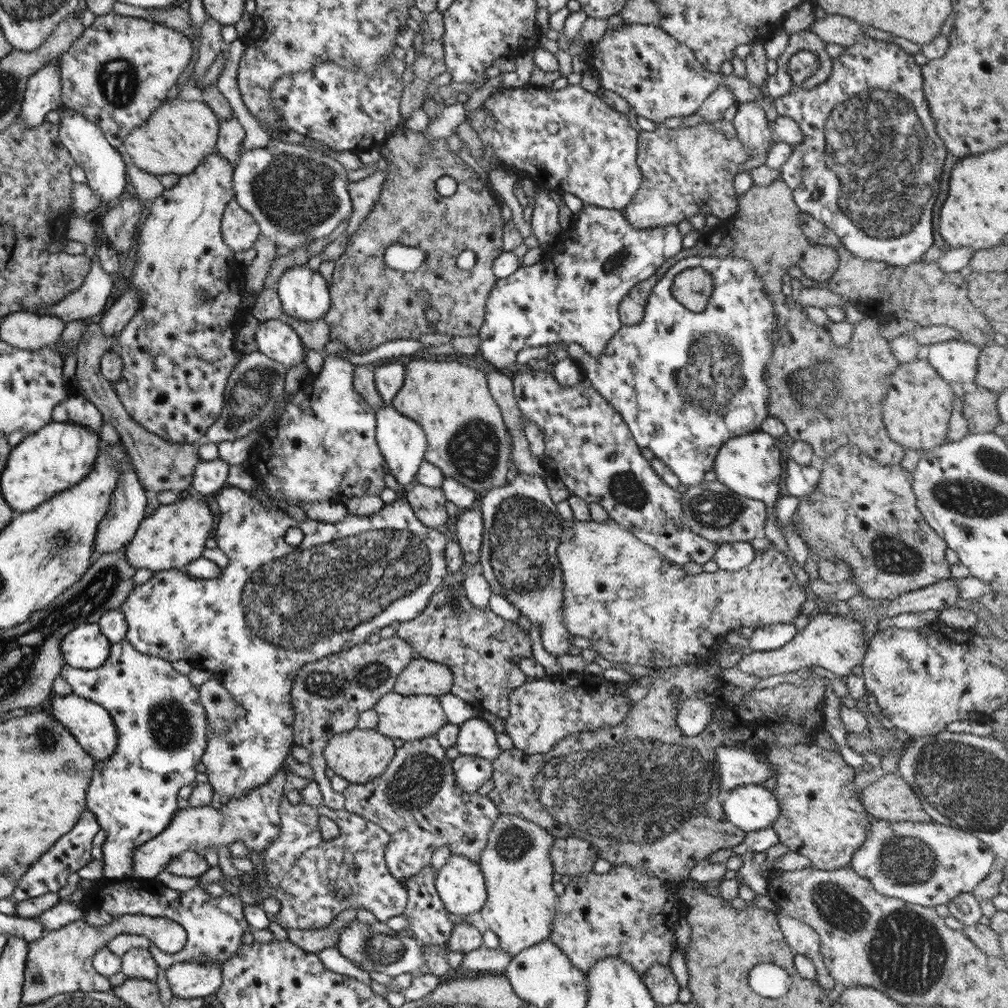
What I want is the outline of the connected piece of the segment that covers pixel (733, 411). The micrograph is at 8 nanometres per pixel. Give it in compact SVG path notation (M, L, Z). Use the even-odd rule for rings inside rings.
M713 256L705 257L685 257L678 260L673 266L670 266L661 278L655 282L645 308L643 308L643 318L637 324L621 325L617 332L605 343L605 349L593 357L577 343L569 343L566 345L567 356L579 366L583 381L587 382L588 386L593 387L605 401L608 402L615 412L620 415L626 428L629 430L631 439L637 447L644 447L653 452L654 456L665 464L673 475L678 478L678 482L685 486L697 485L702 481L703 475L707 471L712 470L713 460L719 448L731 438L735 436L743 436L745 434L758 431L758 427L762 421L768 416L766 414L766 397L769 394L767 382L763 378L765 365L771 363L773 354L773 342L776 338L775 331L776 315L773 312L773 306L769 302L768 293L763 286L763 280L759 280L759 276L755 274L755 270L751 262L747 262L745 258L725 257L717 258ZM699 267L707 271L713 277L713 292L705 304L705 310L694 313L687 310L679 301L676 301L671 292L673 279L682 270Z

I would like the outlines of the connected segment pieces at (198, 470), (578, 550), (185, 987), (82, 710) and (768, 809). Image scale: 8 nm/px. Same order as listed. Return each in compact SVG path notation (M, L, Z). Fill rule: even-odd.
M221 458L207 462L200 460L193 470L190 487L197 496L215 495L226 485L227 474L228 465Z
M572 519L567 528L571 528L570 540L564 538L556 544L563 580L563 626L571 636L588 638L591 654L613 663L639 664L653 673L657 669L706 662L718 653L728 632L791 623L800 614L799 608L806 599L804 591L797 587L791 566L777 549L754 553L753 560L736 571L717 569L690 575L684 572L682 566L655 553L611 520Z
M179 962L165 969L172 996L194 999L215 994L221 985L221 962Z
M50 693L44 705L45 710L71 731L71 735L77 739L79 746L89 756L92 756L93 759L105 762L105 760L109 760L115 754L115 748L117 748L117 729L115 729L115 725L111 721L111 715L107 713L105 708L73 693L65 694L65 696Z
M743 784L721 796L721 809L733 826L745 834L771 827L779 816L779 805L773 792L760 784Z

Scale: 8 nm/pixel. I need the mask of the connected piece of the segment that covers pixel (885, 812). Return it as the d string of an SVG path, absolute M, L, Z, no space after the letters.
M885 773L863 789L863 808L876 819L931 822L921 801L899 773Z

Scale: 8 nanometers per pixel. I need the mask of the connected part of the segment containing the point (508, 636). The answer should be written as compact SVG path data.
M455 582L454 584L449 584L443 587L439 586L439 588L430 596L425 608L417 616L415 616L415 618L397 624L394 635L397 636L397 638L401 638L403 642L407 642L407 644L413 648L413 652L416 653L416 657L421 657L425 660L430 660L431 662L438 662L448 668L448 670L452 673L452 685L450 688L451 694L457 696L457 698L461 698L461 700L472 703L480 712L488 710L491 714L494 714L501 719L504 719L509 714L507 704L509 692L527 682L528 679L523 675L520 668L515 665L515 658L529 658L534 656L531 653L531 642L529 641L528 634L525 633L523 629L519 628L517 622L504 620L503 618L495 615L488 606L481 609L481 607L471 605L469 600L467 600L467 597L465 597L465 589L463 589L463 585L460 582Z

